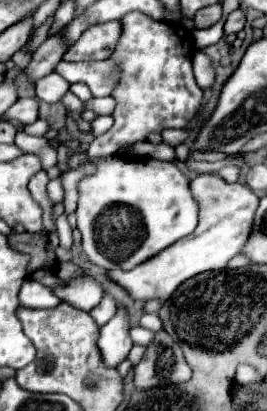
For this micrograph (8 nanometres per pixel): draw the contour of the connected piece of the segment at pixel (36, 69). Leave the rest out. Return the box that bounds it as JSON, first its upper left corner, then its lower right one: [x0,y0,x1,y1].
[26,36,68,82]

